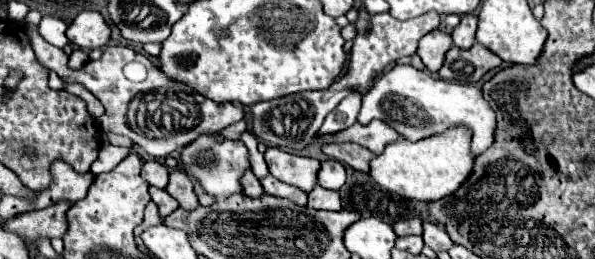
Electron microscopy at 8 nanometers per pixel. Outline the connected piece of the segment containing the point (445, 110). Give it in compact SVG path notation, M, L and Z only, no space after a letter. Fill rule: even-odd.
M392 66L382 72L372 84L370 92L362 98L362 110L358 114L358 124L368 124L372 118L378 118L390 124L406 140L422 140L430 134L442 132L452 124L466 124L472 128L472 154L482 154L494 142L494 112L488 108L488 102L482 98L480 88L470 84L454 84L448 80L434 80L432 76L416 70L414 66Z

